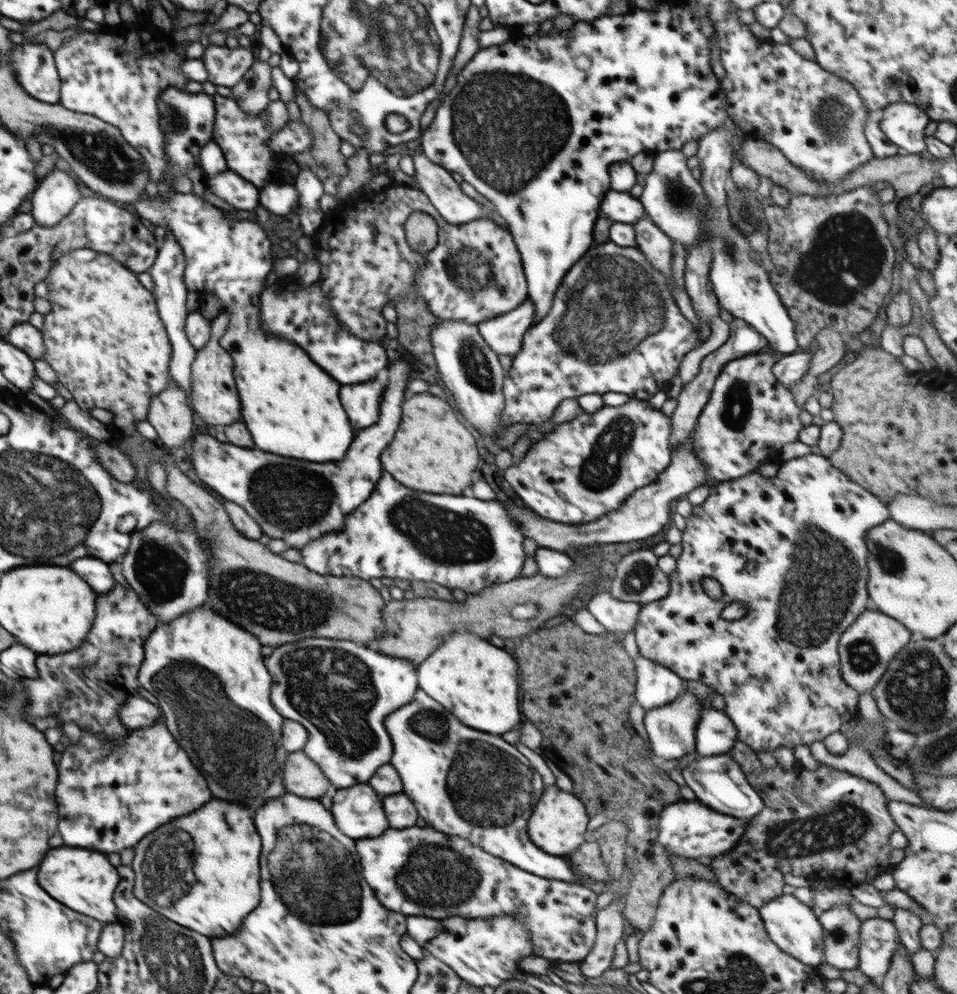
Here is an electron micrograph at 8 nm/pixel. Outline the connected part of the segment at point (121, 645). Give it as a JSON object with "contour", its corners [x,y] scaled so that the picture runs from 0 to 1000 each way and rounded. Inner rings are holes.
{"contour":[[[121,586],[113,598],[102,600],[100,622],[92,636],[92,642],[88,642],[88,648],[71,658],[40,660],[40,684],[20,681],[20,686],[25,688],[29,696],[29,710],[26,710],[29,720],[36,722],[59,720],[63,726],[77,726],[86,736],[108,738],[114,744],[131,742],[135,732],[126,725],[124,714],[137,700],[145,700],[144,677],[150,666],[150,647],[166,628],[163,620],[155,613],[146,599],[134,587],[127,590]]]}

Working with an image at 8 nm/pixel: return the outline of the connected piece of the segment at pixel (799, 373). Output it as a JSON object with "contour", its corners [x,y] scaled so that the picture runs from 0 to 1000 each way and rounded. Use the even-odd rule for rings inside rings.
{"contour":[[[837,351],[830,355],[814,357],[807,369],[807,374],[815,386],[825,391],[827,388],[838,382],[846,367],[847,352]]]}

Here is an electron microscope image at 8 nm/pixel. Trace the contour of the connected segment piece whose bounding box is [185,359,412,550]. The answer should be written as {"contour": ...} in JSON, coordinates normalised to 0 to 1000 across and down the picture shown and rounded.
{"contour":[[[417,361],[406,368],[405,386],[403,386],[403,392],[399,398],[397,421],[391,429],[376,432],[357,463],[332,466],[307,463],[307,461],[293,461],[288,457],[276,457],[270,451],[259,452],[228,444],[222,435],[217,438],[210,437],[203,440],[201,455],[193,460],[193,464],[196,469],[205,473],[207,480],[215,489],[236,504],[242,504],[245,507],[253,509],[257,513],[257,517],[270,525],[276,537],[282,539],[283,542],[297,543],[301,551],[316,553],[322,545],[336,541],[338,537],[350,537],[351,534],[354,534],[359,529],[359,523],[364,521],[364,517],[368,517],[368,513],[378,509],[389,498],[392,486],[395,486],[399,479],[397,457],[412,443],[412,433],[416,433],[416,429],[418,429],[418,423],[420,423],[418,408],[422,406],[422,394],[429,381],[426,362]]]}

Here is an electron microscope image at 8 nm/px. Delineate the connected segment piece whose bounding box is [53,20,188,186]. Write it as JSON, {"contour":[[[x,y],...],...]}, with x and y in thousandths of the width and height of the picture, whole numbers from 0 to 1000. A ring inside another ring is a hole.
{"contour":[[[142,20],[129,22],[125,26],[117,27],[109,24],[107,33],[94,33],[90,30],[82,32],[78,38],[73,37],[55,52],[56,64],[64,81],[63,105],[71,111],[84,115],[95,115],[113,125],[125,130],[127,139],[142,150],[153,162],[158,175],[158,186],[165,185],[175,172],[173,142],[167,129],[165,98],[177,87],[193,91],[196,80],[190,75],[188,66],[194,62],[195,56],[186,57],[184,49],[171,39],[158,20],[153,22]]]}

